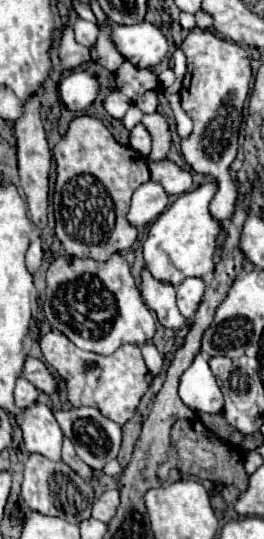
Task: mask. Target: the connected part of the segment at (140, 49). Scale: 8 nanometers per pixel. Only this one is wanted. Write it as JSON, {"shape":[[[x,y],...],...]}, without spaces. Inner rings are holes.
{"shape":[[[147,20],[133,26],[111,24],[109,38],[129,62],[141,68],[157,66],[169,50],[165,34]]]}

